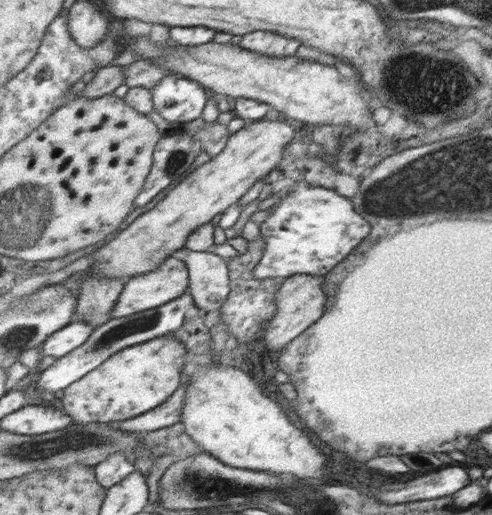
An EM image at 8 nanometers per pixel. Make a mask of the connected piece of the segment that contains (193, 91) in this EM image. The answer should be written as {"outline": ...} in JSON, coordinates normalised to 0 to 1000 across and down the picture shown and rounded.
{"outline":[[[362,144],[331,151],[307,179],[313,216],[337,235],[362,241],[409,229],[425,190],[402,157]]]}

